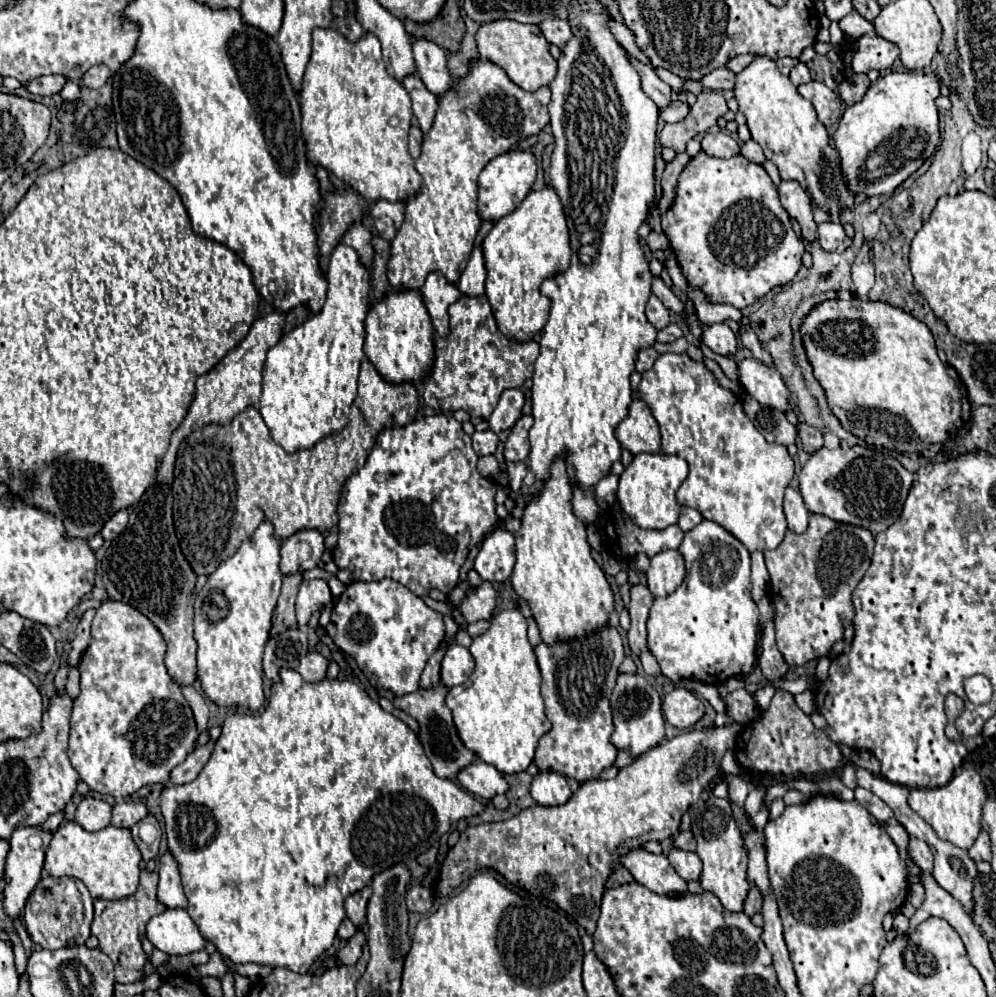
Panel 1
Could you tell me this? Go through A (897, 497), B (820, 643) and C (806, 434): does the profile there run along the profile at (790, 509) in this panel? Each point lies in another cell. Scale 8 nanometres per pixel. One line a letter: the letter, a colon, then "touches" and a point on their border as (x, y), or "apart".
A: touches (803, 501)
B: touches (805, 530)
C: apart

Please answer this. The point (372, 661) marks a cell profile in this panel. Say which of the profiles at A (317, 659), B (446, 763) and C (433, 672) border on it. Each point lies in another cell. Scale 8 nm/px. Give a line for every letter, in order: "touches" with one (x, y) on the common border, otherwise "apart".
A: apart
B: touches (406, 693)
C: touches (425, 666)

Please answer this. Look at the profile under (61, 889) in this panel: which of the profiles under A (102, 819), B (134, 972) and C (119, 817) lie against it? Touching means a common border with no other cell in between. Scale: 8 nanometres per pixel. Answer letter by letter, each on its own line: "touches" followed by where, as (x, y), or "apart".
A: apart
B: touches (92, 916)
C: apart

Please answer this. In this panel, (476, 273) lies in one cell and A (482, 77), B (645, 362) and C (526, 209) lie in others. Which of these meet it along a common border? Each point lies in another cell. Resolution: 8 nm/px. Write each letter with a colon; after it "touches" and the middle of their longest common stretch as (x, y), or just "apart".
A: touches (465, 264)
B: apart
C: touches (485, 269)

